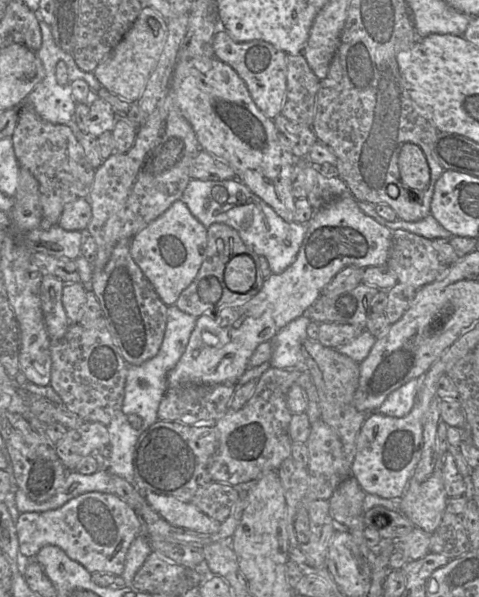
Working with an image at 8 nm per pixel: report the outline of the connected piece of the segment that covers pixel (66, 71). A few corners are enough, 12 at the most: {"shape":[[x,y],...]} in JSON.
{"shape":[[40,20],[36,54],[44,77],[27,98],[43,119],[69,125],[77,105],[72,82],[103,86],[55,43]]}

